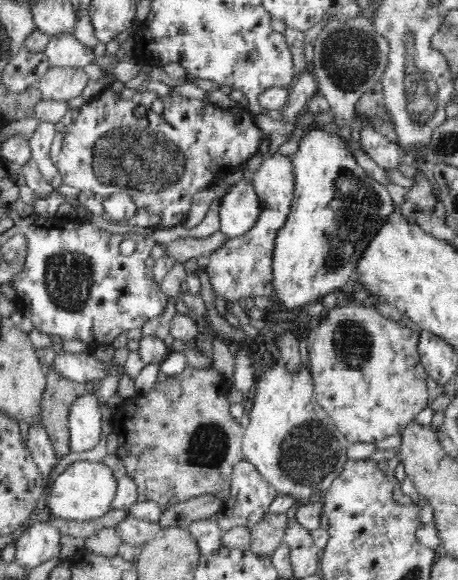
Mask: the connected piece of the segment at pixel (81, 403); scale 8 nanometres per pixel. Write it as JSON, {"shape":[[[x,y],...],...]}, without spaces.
{"shape":[[[95,392],[76,398],[70,410],[69,428],[72,451],[88,452],[96,448],[102,438],[102,413]]]}

